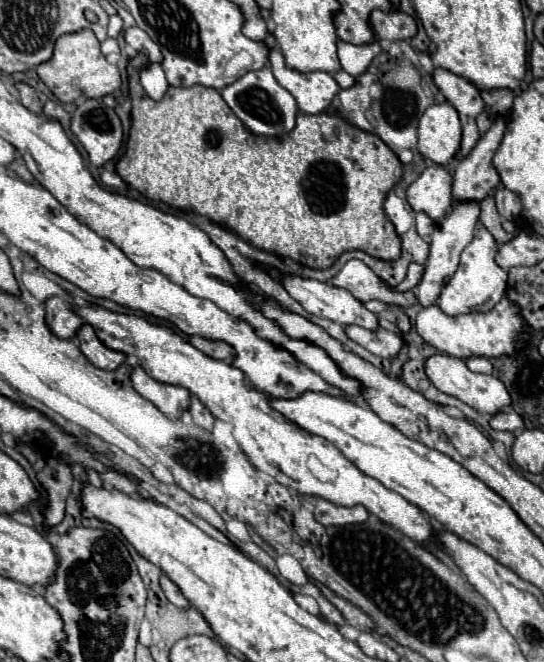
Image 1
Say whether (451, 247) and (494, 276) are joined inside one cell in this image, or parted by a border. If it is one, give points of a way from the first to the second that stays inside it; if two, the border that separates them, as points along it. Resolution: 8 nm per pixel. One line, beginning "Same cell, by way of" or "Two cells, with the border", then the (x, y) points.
Two cells, with the border (437, 304), (442, 289), (450, 281), (458, 268), (462, 251), (472, 242), (477, 222), (479, 222)

